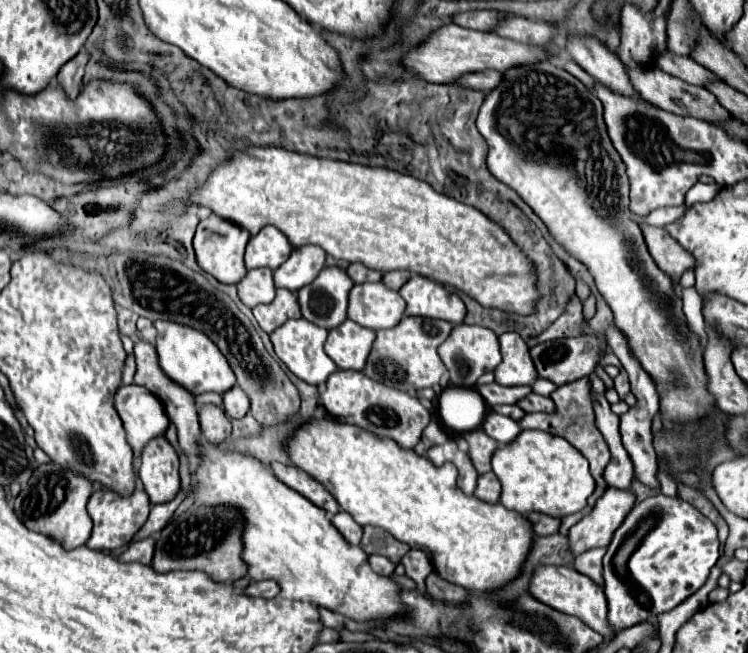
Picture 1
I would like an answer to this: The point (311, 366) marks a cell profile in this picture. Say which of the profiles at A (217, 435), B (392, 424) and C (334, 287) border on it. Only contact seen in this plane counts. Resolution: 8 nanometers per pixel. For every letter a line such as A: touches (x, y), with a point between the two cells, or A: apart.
A: apart
B: touches (331, 373)
C: touches (314, 324)

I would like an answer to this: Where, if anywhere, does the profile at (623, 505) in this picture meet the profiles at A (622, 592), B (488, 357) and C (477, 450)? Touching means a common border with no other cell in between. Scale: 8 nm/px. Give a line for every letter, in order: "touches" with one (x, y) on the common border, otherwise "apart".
A: touches (620, 524)
B: apart
C: apart

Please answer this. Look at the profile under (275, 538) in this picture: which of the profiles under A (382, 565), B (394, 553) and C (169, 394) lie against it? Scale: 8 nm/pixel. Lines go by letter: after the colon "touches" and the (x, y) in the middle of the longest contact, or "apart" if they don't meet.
A: touches (375, 571)
B: touches (363, 550)
C: touches (199, 450)

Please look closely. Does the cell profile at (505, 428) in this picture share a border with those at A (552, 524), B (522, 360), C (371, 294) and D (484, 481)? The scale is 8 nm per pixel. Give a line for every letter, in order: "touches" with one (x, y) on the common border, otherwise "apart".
A: apart
B: apart
C: apart
D: apart

